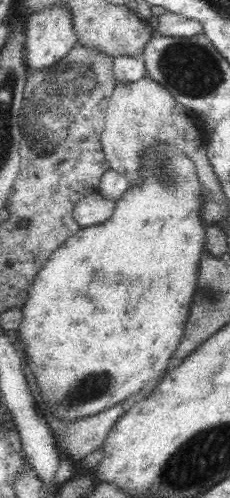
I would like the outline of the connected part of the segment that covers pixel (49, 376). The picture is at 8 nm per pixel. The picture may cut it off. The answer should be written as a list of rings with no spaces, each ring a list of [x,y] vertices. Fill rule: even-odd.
[[[160,145],[158,153],[166,159],[166,180],[157,179],[152,171],[144,171],[141,185],[130,185],[125,195],[115,203],[110,219],[104,223],[82,228],[75,236],[69,237],[45,261],[42,269],[34,278],[32,287],[28,290],[25,304],[21,306],[21,324],[18,326],[18,335],[23,343],[23,351],[28,355],[28,365],[36,377],[36,385],[40,387],[38,405],[42,411],[59,420],[73,422],[85,418],[114,405],[132,401],[146,383],[152,379],[160,379],[170,367],[171,357],[177,350],[184,334],[184,321],[188,317],[188,301],[192,301],[192,285],[196,283],[196,265],[199,265],[201,249],[205,247],[205,226],[201,222],[201,184],[198,183],[193,163],[184,155],[184,152],[175,151],[168,145]]]

